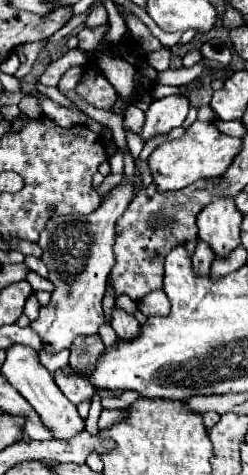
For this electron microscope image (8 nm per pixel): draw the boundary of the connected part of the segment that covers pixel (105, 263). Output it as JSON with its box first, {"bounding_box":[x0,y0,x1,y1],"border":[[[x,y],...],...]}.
{"bounding_box":[30,174,138,354],"border":[[[136,174],[130,178],[124,176],[116,188],[102,196],[100,206],[94,212],[86,216],[52,216],[40,232],[38,246],[42,248],[42,262],[48,268],[48,280],[54,284],[54,292],[50,304],[40,308],[40,316],[30,322],[30,328],[38,332],[46,354],[70,348],[78,336],[98,334],[98,328],[104,324],[102,298],[106,292],[106,278],[114,266],[114,228],[130,206],[138,180]]]}

